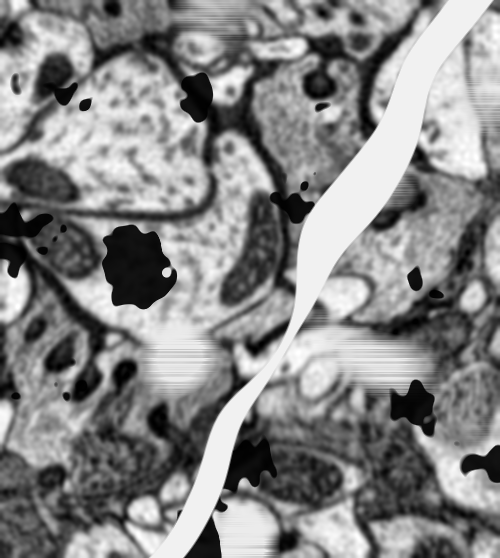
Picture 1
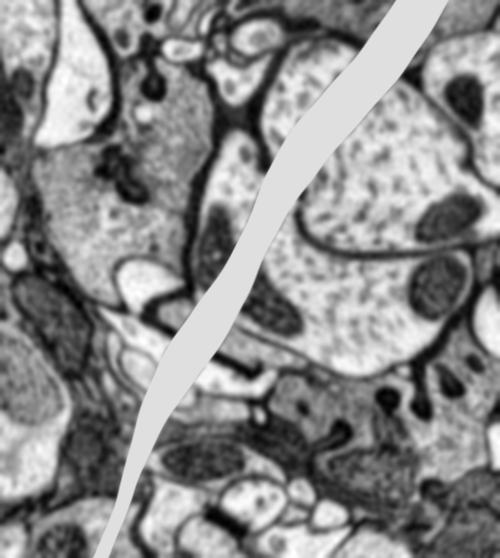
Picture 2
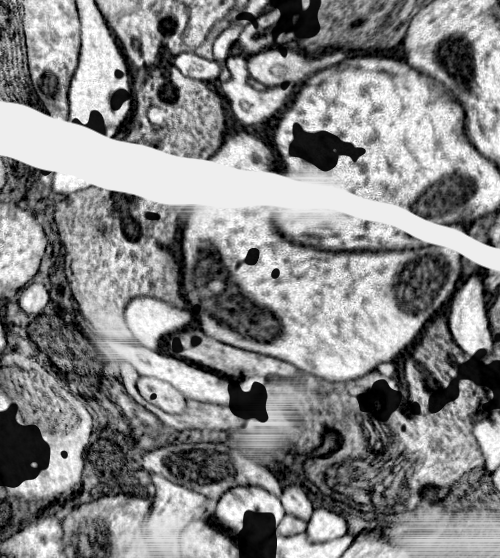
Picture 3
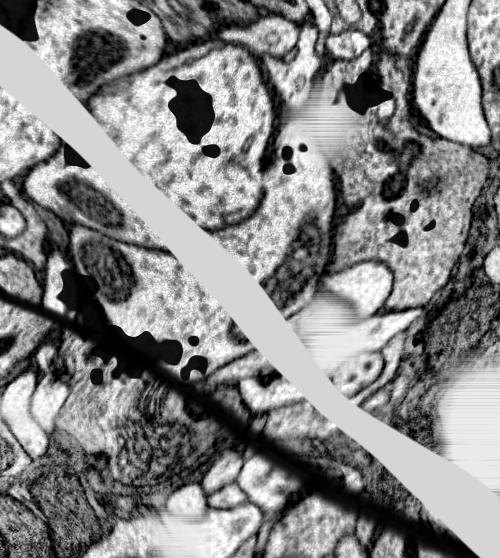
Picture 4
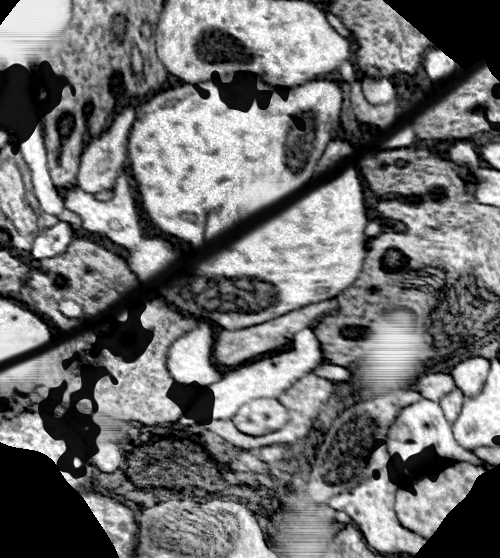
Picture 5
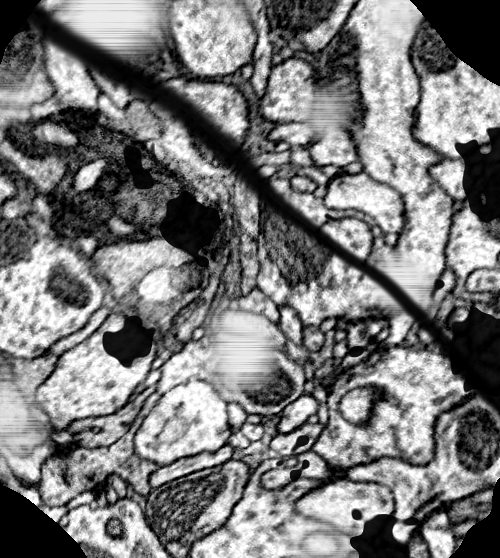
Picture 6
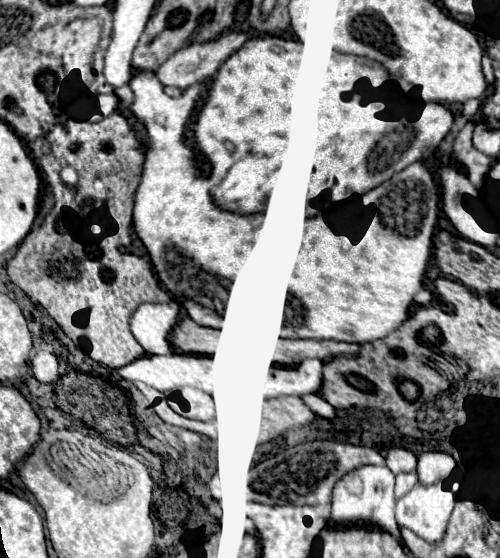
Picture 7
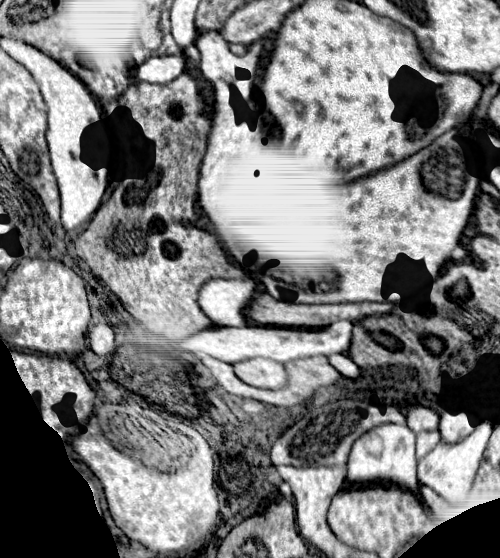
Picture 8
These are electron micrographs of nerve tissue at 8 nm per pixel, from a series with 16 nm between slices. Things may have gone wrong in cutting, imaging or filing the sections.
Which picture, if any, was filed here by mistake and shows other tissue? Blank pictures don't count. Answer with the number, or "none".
6

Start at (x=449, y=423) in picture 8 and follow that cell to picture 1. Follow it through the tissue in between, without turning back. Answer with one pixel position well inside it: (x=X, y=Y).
(x=145, y=511)

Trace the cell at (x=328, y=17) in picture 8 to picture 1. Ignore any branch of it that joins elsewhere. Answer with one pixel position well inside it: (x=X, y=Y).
(x=126, y=140)

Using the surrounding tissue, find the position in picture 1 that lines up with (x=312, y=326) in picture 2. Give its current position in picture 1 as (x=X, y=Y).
(x=213, y=295)

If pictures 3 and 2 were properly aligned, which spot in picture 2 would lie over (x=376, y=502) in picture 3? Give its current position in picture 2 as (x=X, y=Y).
(x=379, y=494)

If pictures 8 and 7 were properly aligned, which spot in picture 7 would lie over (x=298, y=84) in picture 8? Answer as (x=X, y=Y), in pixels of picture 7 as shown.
(x=230, y=126)

